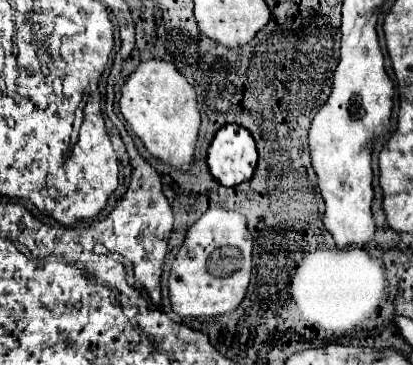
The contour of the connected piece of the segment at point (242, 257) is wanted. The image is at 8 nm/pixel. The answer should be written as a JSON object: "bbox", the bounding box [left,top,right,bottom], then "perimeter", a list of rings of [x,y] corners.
{"bbox":[169,207,253,317],"perimeter":[[[219,207],[203,213],[201,219],[189,227],[185,243],[179,249],[179,255],[175,257],[171,267],[169,295],[171,295],[173,311],[181,317],[215,317],[215,315],[225,315],[235,311],[243,301],[251,281],[251,271],[253,271],[251,251],[253,251],[253,239],[247,229],[247,217],[243,217],[237,211],[227,211]]]}

